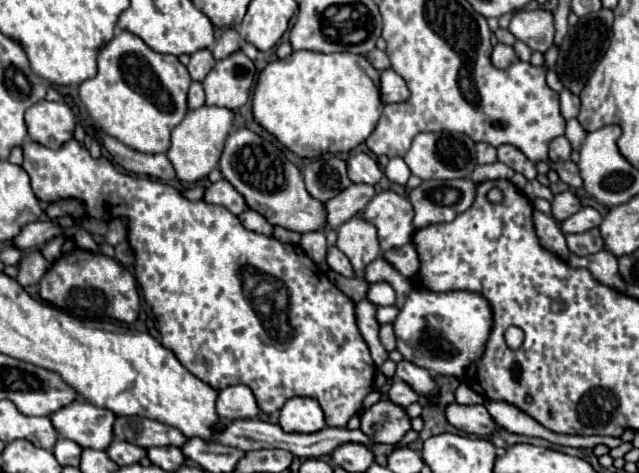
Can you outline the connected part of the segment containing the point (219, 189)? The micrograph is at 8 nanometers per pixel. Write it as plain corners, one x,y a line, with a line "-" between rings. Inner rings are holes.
225,179
209,185
207,191
205,191
205,195
203,195
203,201
211,203
211,205
223,205
223,207
227,207
233,215
241,215
241,213
247,209
243,197
241,197
241,195
233,189
233,185
227,183

